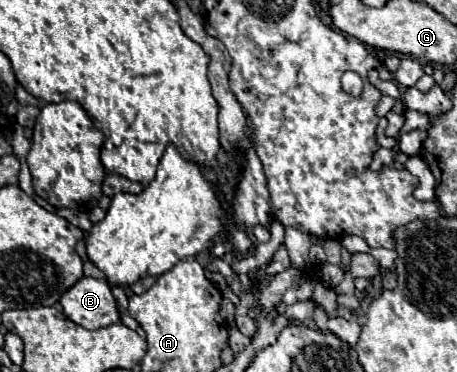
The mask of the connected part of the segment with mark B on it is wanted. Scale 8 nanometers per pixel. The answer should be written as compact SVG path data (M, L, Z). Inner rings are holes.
M82 277L62 293L60 307L70 321L86 329L102 329L120 321L106 279Z

